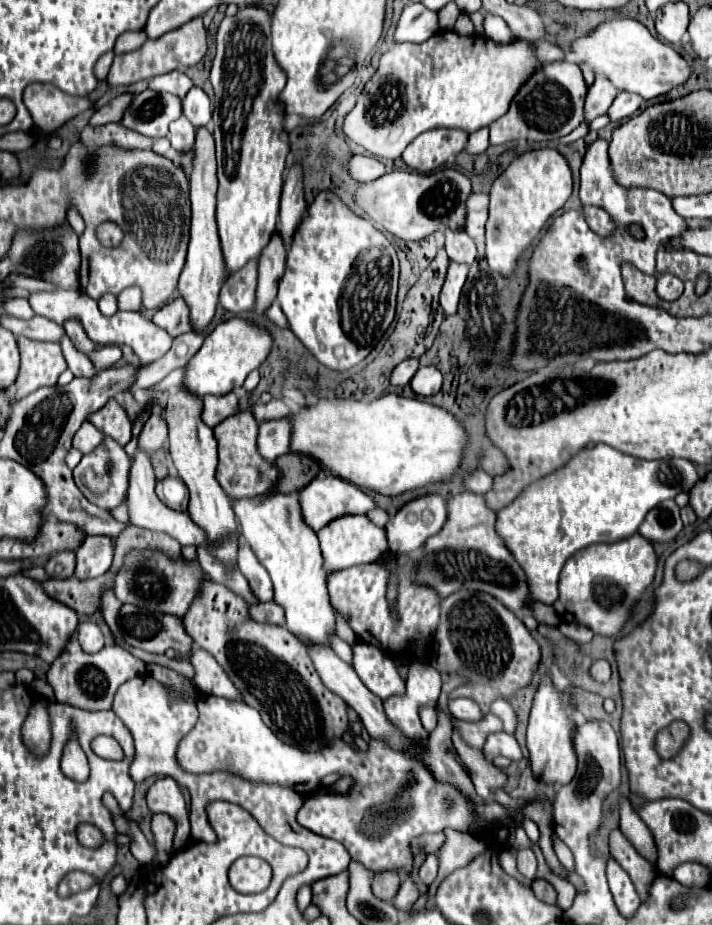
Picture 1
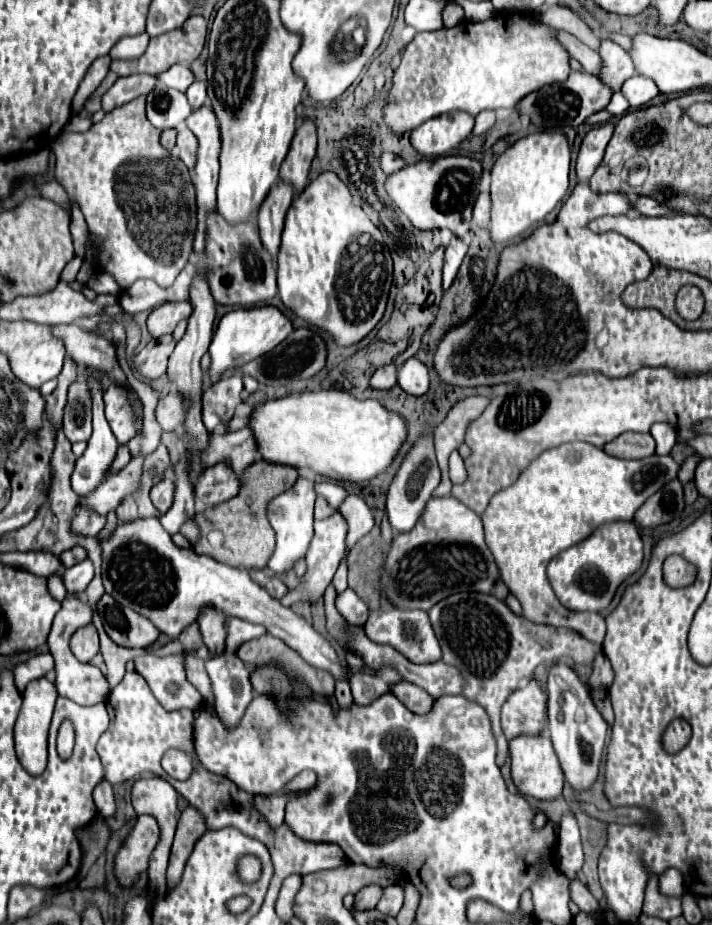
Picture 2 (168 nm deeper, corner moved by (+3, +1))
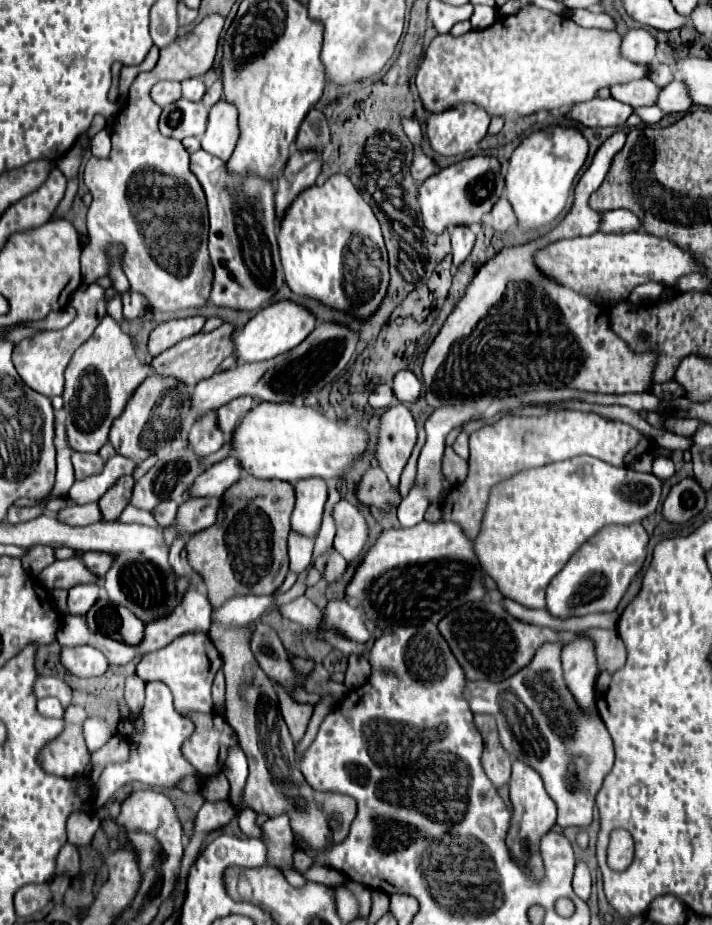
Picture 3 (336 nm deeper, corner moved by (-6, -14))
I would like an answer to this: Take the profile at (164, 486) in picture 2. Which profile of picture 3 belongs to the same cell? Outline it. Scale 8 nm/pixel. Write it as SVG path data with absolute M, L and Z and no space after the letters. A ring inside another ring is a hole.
M162 501L158 507L154 507L152 513L160 527L170 527L176 519L176 509L178 509L176 501Z

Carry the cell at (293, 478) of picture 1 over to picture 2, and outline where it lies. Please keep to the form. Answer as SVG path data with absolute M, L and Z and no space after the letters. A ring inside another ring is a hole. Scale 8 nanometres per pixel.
M257 460L255 464L251 464L243 472L243 488L239 496L219 506L205 508L201 514L195 514L203 536L199 536L199 544L193 550L199 554L207 554L219 562L231 564L235 568L265 568L267 556L271 556L271 548L275 548L275 534L267 524L265 506L271 498L279 496L279 492L285 492L285 478L287 488L291 488L297 482L299 474L293 466L273 464L267 460Z

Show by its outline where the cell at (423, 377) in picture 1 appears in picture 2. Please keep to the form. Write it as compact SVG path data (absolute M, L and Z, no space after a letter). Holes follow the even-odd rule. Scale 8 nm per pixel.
M409 358L399 368L399 386L413 396L423 396L429 390L429 370L417 358Z

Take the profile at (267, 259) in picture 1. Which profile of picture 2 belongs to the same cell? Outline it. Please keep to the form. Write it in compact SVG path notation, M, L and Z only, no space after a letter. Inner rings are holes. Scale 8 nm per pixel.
M283 182L275 186L275 192L267 196L263 202L263 208L259 212L259 236L263 242L263 248L269 252L271 260L275 262L281 246L281 232L285 226L285 214L293 202L291 192L283 188Z

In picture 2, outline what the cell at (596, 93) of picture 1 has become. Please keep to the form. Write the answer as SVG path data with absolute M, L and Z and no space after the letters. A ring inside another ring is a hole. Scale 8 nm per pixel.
M609 40L601 42L599 56L601 56L601 68L597 78L615 94L621 90L623 82L633 76L631 58L627 56L627 50Z

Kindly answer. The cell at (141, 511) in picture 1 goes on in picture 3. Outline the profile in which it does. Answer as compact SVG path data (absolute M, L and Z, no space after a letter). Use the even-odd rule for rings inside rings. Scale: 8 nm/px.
M88 503L88 505L72 505L72 507L58 511L58 519L62 523L70 523L74 527L74 525L98 523L102 517L100 517L98 503Z

